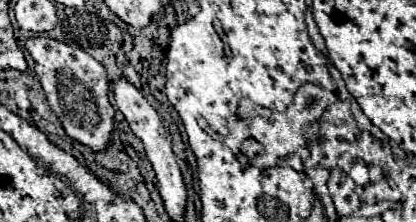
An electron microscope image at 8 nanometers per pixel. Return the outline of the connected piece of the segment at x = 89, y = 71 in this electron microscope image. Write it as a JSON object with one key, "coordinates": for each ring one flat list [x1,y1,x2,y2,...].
{"coordinates":[[29,37,25,41,25,49,35,61,35,73,47,95,49,107,63,123,67,135,83,145,89,145,93,151,103,151,111,139,115,113,107,101,109,85,105,67,83,49,75,49,51,37]]}

